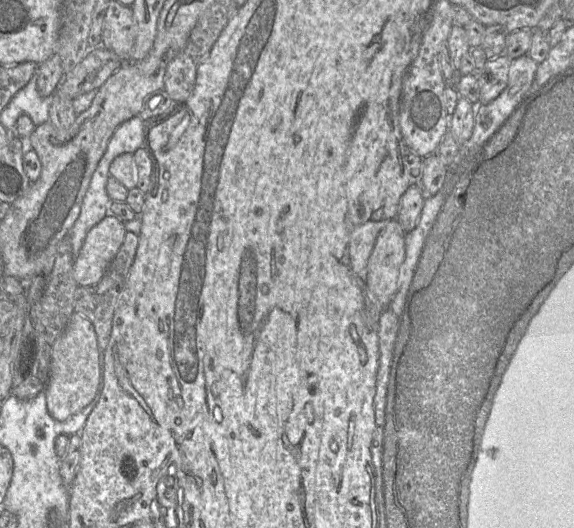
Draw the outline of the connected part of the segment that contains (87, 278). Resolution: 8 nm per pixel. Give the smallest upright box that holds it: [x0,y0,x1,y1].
[73,214,126,286]

